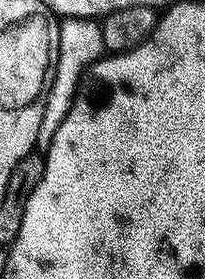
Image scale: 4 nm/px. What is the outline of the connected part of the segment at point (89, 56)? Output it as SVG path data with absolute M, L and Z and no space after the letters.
M65 18L55 30L55 65L51 70L51 81L44 95L43 124L39 124L39 136L36 149L48 150L51 140L55 140L55 132L59 132L59 124L63 124L63 116L71 108L73 98L83 82L83 75L89 67L106 53L103 44L101 22L91 18Z

